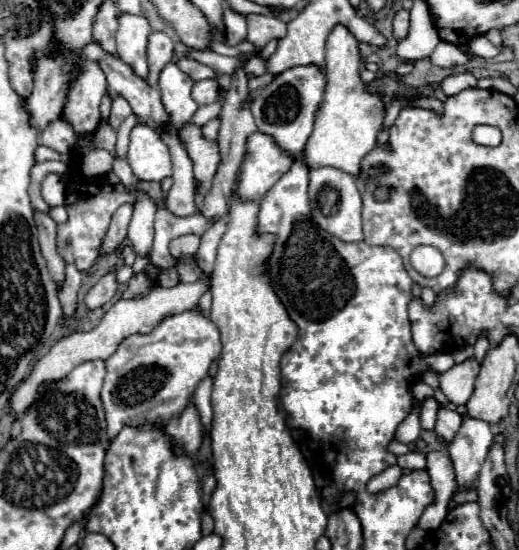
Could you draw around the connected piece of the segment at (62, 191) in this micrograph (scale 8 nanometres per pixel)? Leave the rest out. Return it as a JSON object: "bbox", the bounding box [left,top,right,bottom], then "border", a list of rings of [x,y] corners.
{"bbox":[42,173,66,207],"border":[[[48,173],[44,177],[44,181],[42,181],[42,197],[52,207],[64,203],[64,199],[66,199],[66,183],[62,181],[60,175]]]}

